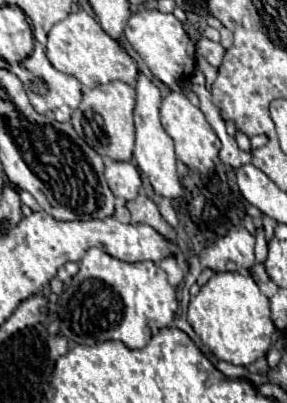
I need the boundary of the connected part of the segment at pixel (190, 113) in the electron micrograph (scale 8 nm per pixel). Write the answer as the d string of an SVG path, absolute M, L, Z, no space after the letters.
M170 92L160 106L160 120L164 130L172 136L174 146L176 146L176 158L182 160L188 168L200 172L200 174L208 174L210 170L214 170L216 160L218 160L218 152L220 152L220 140L216 136L216 132L212 130L212 126L206 122L204 114L200 112L200 108L196 108L182 92Z

